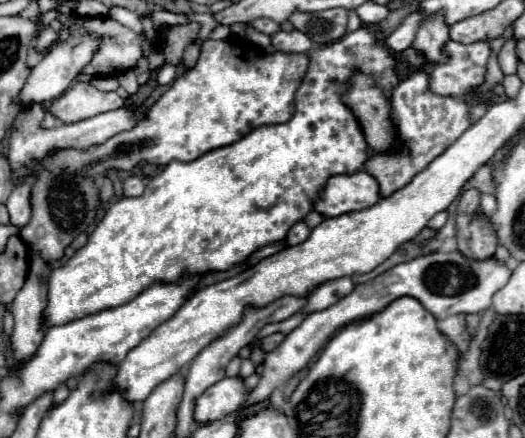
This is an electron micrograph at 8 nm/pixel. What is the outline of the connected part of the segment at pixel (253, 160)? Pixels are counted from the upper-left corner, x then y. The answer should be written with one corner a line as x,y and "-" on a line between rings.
359,27
337,43
319,45
311,55
311,69
295,93
295,115
291,121
279,125
261,125
237,143
213,149
189,163
171,161
159,175
151,179
141,197
123,197
107,209
97,229
89,235
87,245
79,249
63,267
51,271
49,305
43,313
47,325
65,325
73,319
85,317
87,313
91,315
109,307
119,307
137,297
155,281
173,283
179,281
187,271
199,275
227,271
235,263
245,261
255,249
283,241
289,229
303,221
309,211
313,211
331,175
353,175
369,159
369,145
365,143
361,123
357,123
357,117
341,99
341,95
345,95
345,83
349,83
353,71
365,71
365,75
373,75
373,79
377,79
377,87
381,87
387,99
391,99
393,87
401,83
399,71
403,67
425,71
431,77
429,89
433,93
463,99
483,83
489,53
491,49
487,43
477,41
465,45
449,39
445,45
445,63
429,63
429,59
425,59
421,51
413,51
413,47
399,53
399,57
393,57
387,47
379,45
375,33
371,33
367,27

